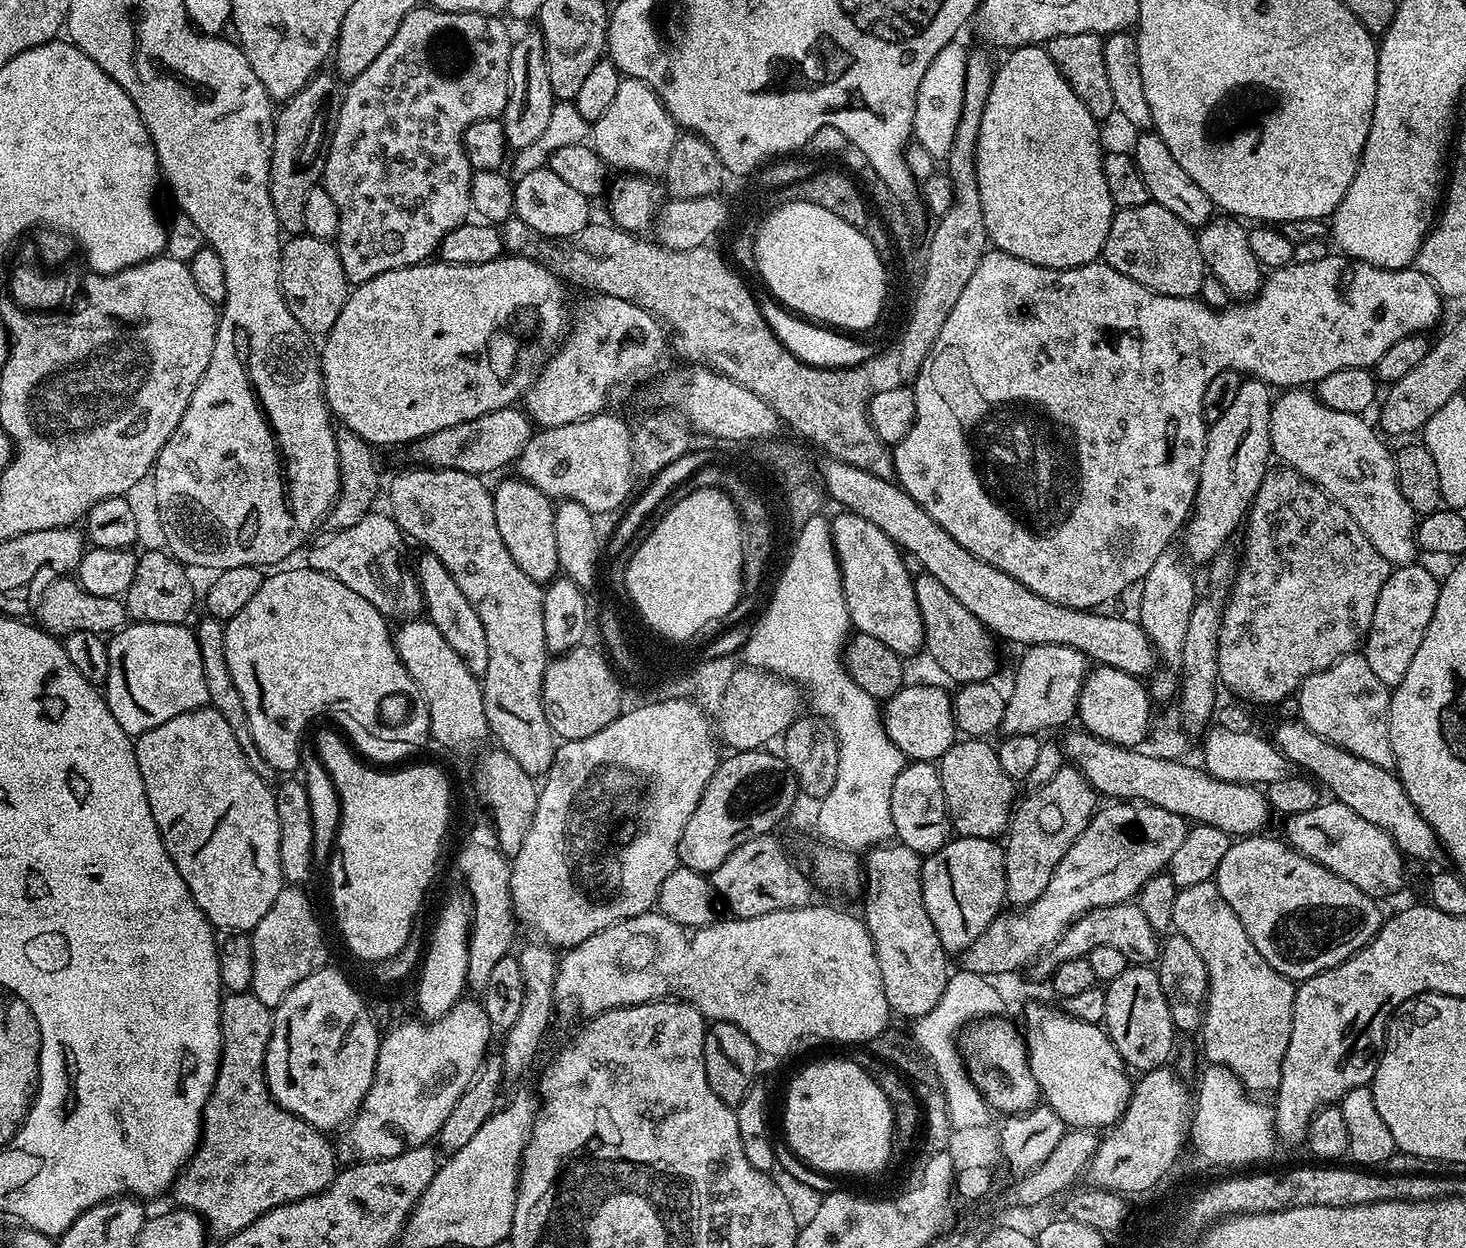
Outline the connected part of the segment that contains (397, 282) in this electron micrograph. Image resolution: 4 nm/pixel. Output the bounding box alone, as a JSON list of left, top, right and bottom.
[318,254,570,446]

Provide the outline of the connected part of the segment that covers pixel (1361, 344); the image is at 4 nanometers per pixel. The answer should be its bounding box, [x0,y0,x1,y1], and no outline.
[892,250,1442,610]

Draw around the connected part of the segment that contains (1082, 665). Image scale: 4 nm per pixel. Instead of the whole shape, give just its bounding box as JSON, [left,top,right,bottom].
[999,644,1090,737]

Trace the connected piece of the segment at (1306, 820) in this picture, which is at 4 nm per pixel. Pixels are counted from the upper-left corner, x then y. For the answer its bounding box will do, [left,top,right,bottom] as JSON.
[1285,800,1404,899]

